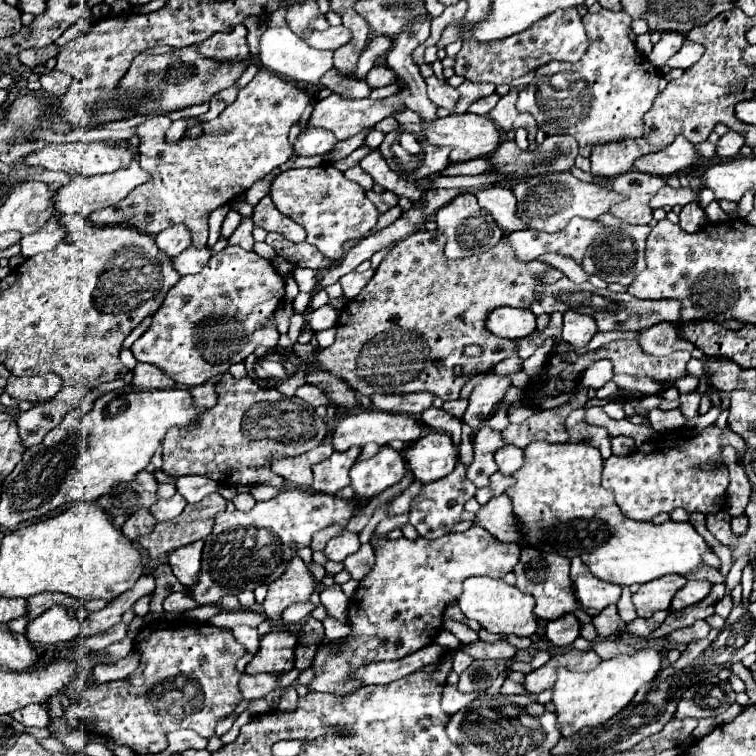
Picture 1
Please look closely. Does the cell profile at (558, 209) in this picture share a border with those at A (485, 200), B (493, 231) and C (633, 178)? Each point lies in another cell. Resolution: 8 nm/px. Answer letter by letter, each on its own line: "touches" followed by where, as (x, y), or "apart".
A: touches (516, 208)
B: apart
C: touches (619, 201)

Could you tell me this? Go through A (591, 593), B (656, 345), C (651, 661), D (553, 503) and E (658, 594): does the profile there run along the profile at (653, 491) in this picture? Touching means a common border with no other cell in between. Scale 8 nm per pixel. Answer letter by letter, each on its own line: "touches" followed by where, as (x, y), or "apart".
A: apart
B: apart
C: apart
D: touches (614, 498)
E: apart

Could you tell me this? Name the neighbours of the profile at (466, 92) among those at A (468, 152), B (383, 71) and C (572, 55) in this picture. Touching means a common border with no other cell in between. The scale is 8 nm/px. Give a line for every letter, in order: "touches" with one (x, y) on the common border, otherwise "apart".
A: touches (460, 114)
B: apart
C: touches (479, 82)

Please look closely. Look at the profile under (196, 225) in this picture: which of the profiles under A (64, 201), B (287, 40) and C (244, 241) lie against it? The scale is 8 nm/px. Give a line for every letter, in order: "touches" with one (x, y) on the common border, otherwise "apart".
A: touches (130, 191)
B: touches (282, 76)
C: apart

